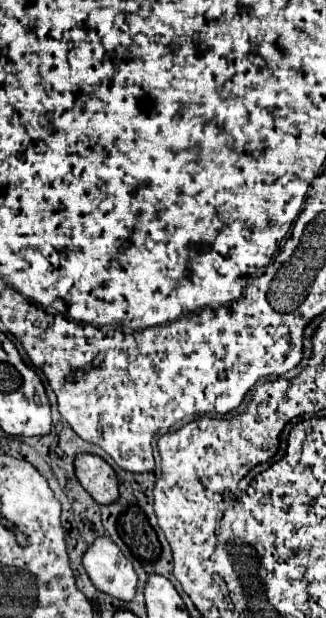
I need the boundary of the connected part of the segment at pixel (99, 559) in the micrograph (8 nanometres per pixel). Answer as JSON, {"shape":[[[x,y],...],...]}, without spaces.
{"shape":[[[98,538],[86,550],[82,564],[100,592],[124,602],[130,602],[136,596],[138,576],[128,558],[112,540]]]}

